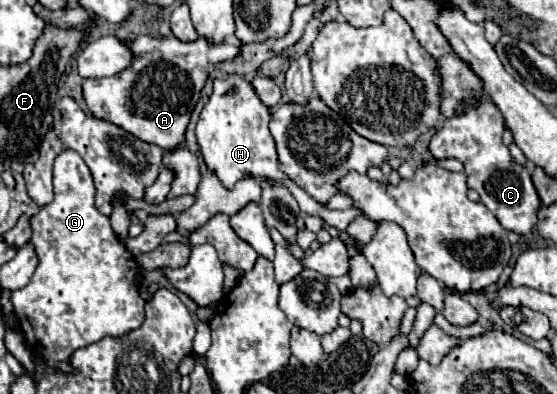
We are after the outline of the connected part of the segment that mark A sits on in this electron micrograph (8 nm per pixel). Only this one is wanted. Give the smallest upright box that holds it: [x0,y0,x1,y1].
[82,34,240,150]

